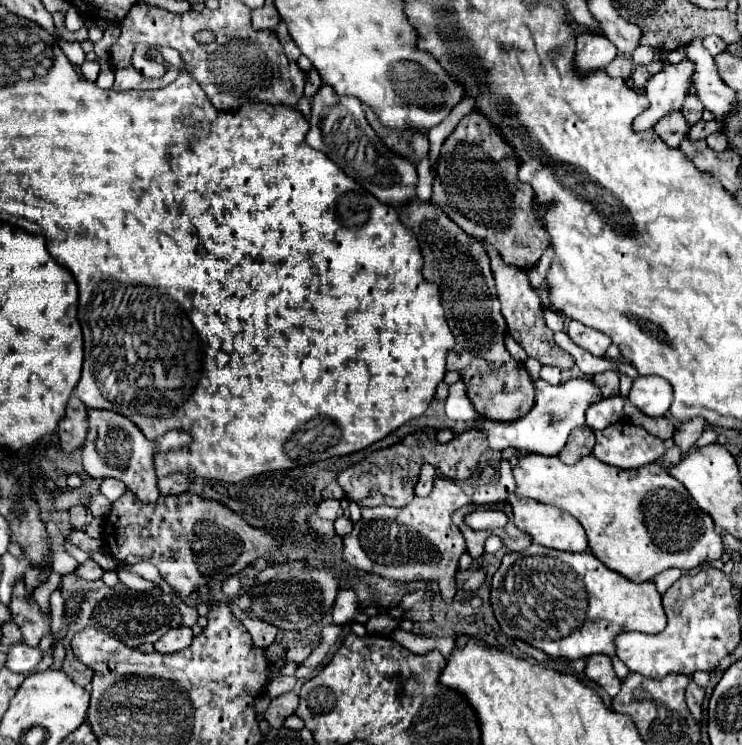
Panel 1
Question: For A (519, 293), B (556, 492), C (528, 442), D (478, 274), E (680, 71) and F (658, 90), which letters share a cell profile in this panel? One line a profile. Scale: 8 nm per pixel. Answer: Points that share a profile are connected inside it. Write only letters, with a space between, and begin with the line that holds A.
A
B
C
D
E F

